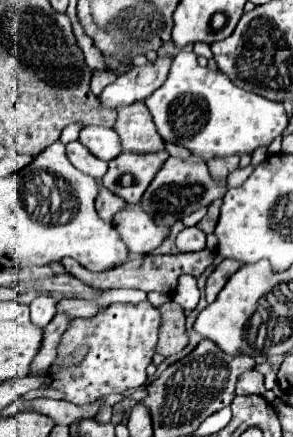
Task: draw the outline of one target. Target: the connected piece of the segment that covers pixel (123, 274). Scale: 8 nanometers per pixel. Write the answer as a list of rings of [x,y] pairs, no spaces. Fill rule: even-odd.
[[[204,248],[200,252],[180,252],[180,254],[146,254],[142,258],[132,258],[128,262],[124,262],[122,266],[114,266],[110,270],[104,272],[90,272],[86,268],[82,268],[76,260],[62,260],[64,268],[68,274],[76,276],[78,280],[82,280],[84,284],[88,284],[94,290],[110,290],[110,288],[138,288],[144,292],[162,292],[162,294],[172,294],[178,286],[178,276],[182,274],[190,274],[194,278],[198,278],[212,262],[214,262],[214,252]]]

